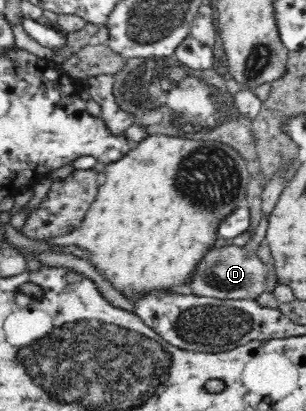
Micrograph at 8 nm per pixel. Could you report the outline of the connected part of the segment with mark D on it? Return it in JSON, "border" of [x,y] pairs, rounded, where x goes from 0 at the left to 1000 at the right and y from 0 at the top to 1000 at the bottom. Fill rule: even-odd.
{"border":[[[775,599],[690,603],[644,642],[611,691],[637,720],[709,727],[827,727],[840,730],[866,710],[866,642],[840,625],[837,613]]]}

